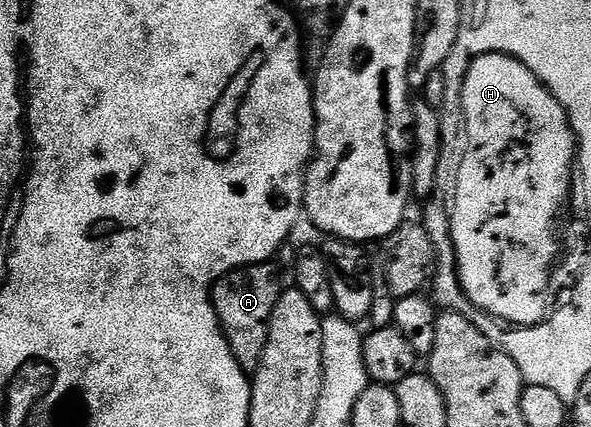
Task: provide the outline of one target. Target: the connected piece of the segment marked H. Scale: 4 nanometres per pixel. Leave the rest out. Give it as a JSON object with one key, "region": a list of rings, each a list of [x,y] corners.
{"region":[[[485,54],[474,59],[464,80],[462,107],[466,121],[464,133],[466,143],[470,146],[470,154],[467,154],[466,163],[462,167],[459,190],[453,198],[454,207],[450,209],[454,255],[458,261],[458,279],[461,280],[466,295],[474,298],[478,305],[486,306],[487,309],[494,310],[494,313],[502,314],[505,318],[513,318],[517,322],[535,322],[538,318],[543,319],[548,315],[546,293],[550,290],[550,269],[560,258],[554,253],[554,222],[563,217],[565,210],[562,209],[565,208],[566,201],[570,198],[570,188],[572,188],[571,178],[567,175],[571,151],[570,131],[562,116],[563,109],[551,101],[549,94],[546,94],[544,84],[537,78],[535,71],[529,70],[519,58],[513,58],[511,54]]]}

